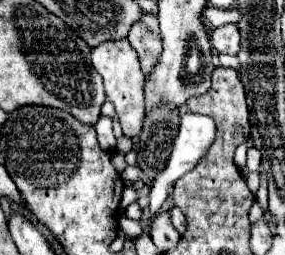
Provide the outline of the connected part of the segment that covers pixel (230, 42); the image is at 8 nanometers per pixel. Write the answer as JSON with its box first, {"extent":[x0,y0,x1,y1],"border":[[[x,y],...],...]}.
{"extent":[211,25,239,55],"border":[[[223,25],[223,27],[213,29],[211,45],[217,49],[217,53],[237,55],[239,53],[239,27],[237,25]]]}

